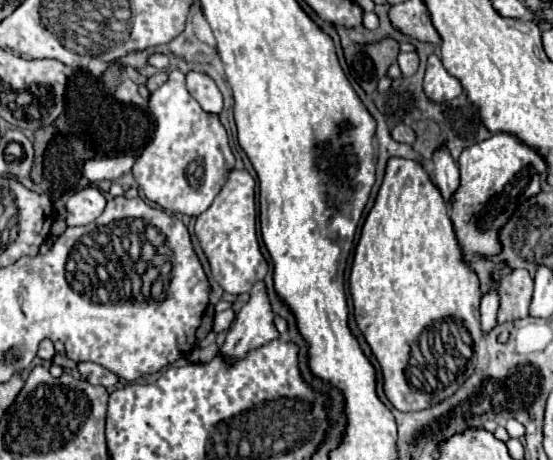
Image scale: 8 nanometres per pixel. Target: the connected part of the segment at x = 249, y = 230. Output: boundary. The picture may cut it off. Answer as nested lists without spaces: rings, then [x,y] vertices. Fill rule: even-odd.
[[[234,169],[228,175],[222,191],[216,195],[210,209],[196,217],[194,233],[210,263],[212,277],[226,293],[232,293],[232,295],[248,293],[254,287],[254,283],[266,277],[268,261],[264,259],[260,251],[260,243],[256,235],[254,179],[246,169],[242,171]]]

